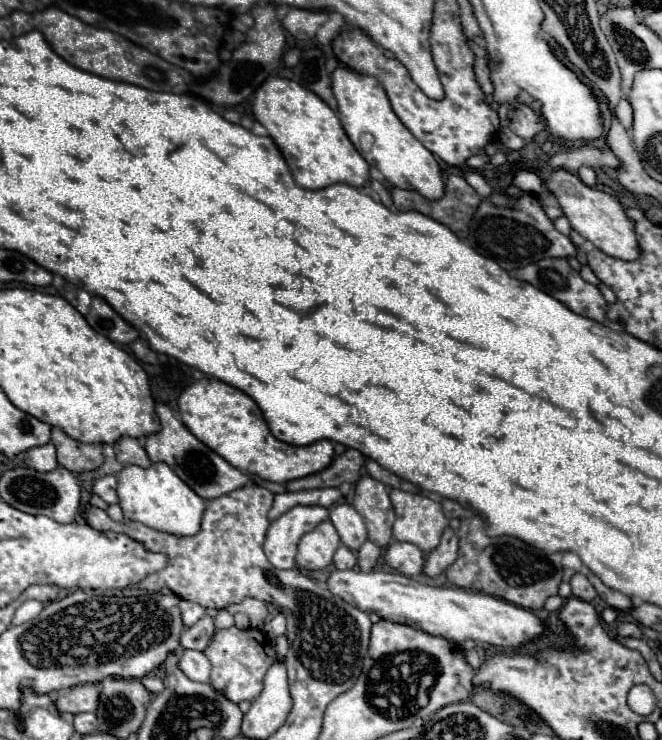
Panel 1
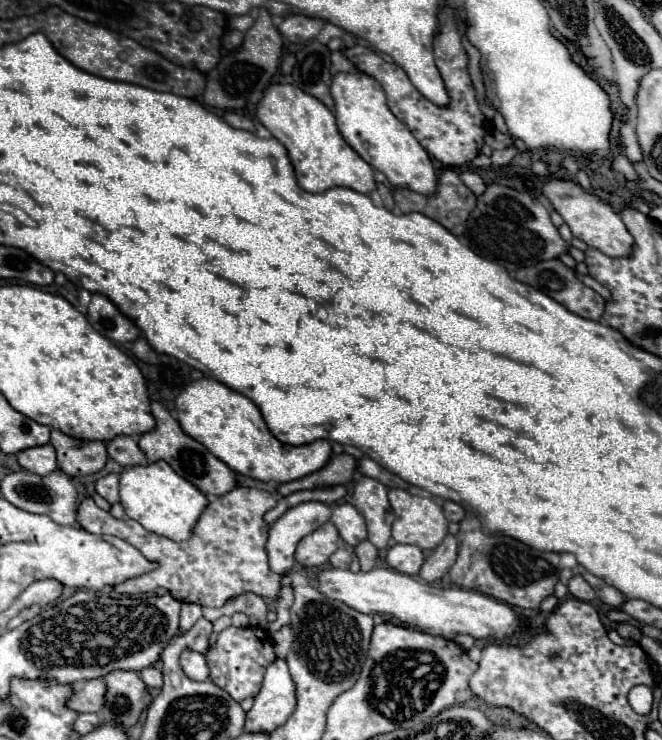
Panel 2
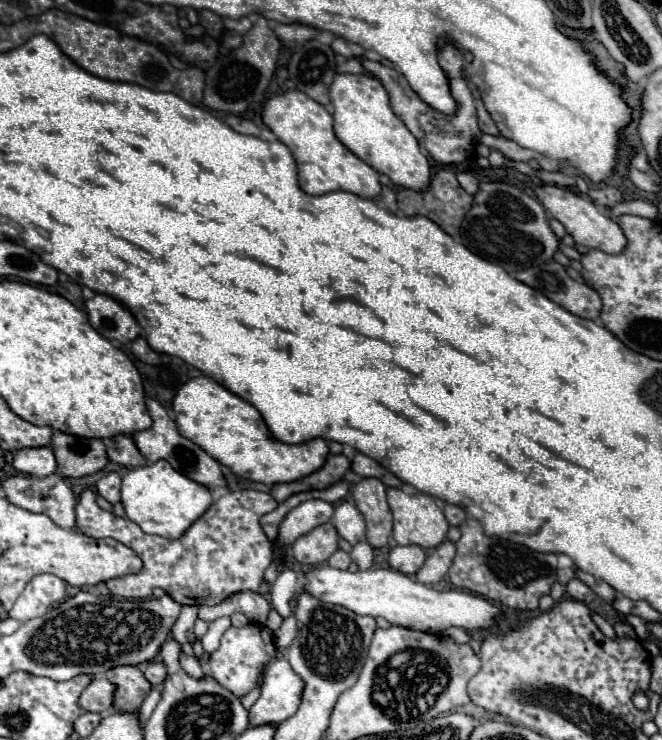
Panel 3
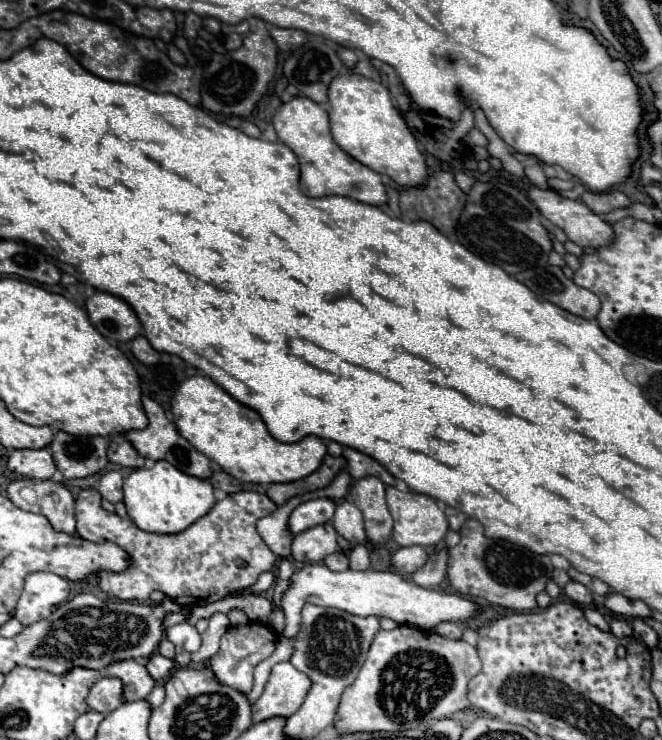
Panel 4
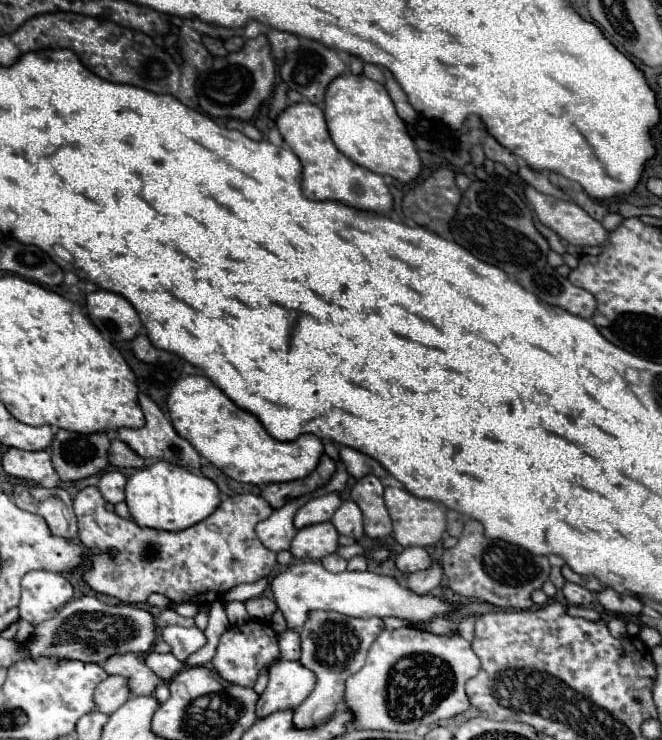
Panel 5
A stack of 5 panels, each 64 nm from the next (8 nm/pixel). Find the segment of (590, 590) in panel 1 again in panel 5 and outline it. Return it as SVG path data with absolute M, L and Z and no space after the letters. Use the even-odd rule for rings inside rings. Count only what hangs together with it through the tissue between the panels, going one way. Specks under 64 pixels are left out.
M566 582L564 588L562 588L566 600L570 604L576 604L576 606L590 606L592 600L594 600L594 594L590 590L586 590L584 586L578 586L578 584L570 584Z

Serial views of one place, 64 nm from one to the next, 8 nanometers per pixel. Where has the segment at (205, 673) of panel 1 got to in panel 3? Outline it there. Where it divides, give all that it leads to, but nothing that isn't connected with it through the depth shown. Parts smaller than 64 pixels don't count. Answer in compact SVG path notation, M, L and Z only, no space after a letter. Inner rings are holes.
M184 654L180 664L184 666L184 670L186 670L188 674L192 674L192 676L196 676L196 678L202 678L202 676L204 676L204 672L202 672L200 662L198 662L198 658L196 658L196 656L188 656L188 654Z

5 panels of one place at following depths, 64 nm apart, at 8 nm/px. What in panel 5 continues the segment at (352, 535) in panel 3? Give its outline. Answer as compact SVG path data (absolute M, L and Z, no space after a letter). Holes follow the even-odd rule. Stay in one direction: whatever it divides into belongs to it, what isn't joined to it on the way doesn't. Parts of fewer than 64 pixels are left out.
M352 500L342 502L342 506L334 512L330 522L344 536L350 536L354 540L360 540L364 536L364 530L362 530L362 512L360 512L360 508Z

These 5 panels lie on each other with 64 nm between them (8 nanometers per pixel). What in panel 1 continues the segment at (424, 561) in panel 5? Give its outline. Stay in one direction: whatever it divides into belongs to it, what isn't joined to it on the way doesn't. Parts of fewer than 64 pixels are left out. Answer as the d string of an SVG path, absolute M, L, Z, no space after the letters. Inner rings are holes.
M392 542L386 548L384 560L390 568L406 576L418 576L424 566L422 550L410 542Z

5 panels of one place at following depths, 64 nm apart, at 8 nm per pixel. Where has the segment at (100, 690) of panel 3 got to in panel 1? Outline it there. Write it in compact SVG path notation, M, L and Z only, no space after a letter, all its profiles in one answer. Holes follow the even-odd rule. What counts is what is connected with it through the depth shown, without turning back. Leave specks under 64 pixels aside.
M80 684L76 688L66 688L54 694L56 706L60 712L80 714L80 712L96 712L100 700L98 684Z

